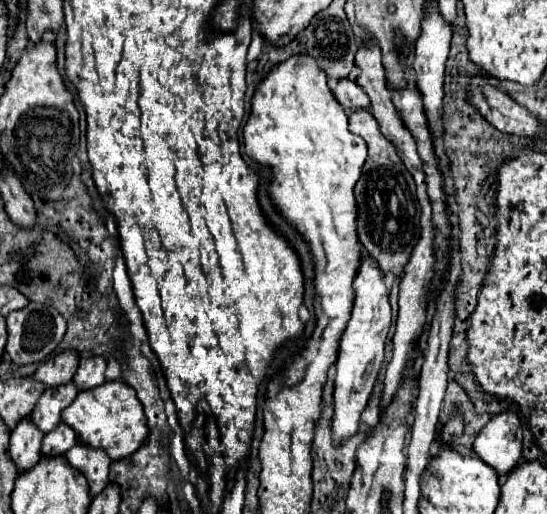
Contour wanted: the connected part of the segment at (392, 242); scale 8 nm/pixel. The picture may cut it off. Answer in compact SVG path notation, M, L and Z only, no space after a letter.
M343 78L341 82L337 82L335 98L341 102L345 110L353 110L349 114L349 130L353 134L359 134L369 148L363 174L355 186L359 240L363 248L375 258L375 262L379 264L383 272L391 272L399 276L405 264L409 262L413 246L417 244L421 236L421 226L419 226L421 206L415 194L415 180L403 166L399 154L395 152L395 146L379 132L379 126L373 114L369 110L355 110L355 108L369 106L369 98L365 98L365 90L361 90L361 86L357 86L355 80Z

